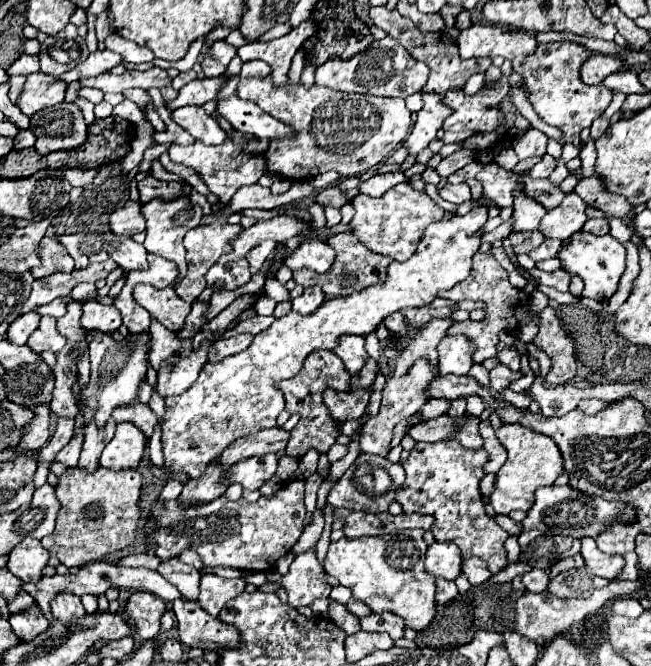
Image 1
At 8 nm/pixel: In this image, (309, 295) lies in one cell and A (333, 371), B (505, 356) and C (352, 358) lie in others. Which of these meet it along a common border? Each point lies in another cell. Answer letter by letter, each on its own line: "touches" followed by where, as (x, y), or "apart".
A: apart
B: apart
C: apart

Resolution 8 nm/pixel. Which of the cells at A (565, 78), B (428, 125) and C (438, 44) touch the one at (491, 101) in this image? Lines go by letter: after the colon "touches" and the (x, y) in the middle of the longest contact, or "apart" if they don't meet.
A: touches (521, 77)
B: touches (448, 107)
C: touches (451, 89)

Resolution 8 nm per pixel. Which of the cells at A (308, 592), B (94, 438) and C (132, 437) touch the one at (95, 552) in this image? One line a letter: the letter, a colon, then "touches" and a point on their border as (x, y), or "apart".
A: apart
B: touches (87, 471)
C: touches (116, 471)

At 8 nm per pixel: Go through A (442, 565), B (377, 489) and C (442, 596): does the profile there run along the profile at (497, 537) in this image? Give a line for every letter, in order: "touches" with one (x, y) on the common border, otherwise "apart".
A: touches (454, 543)
B: touches (402, 482)
C: apart

